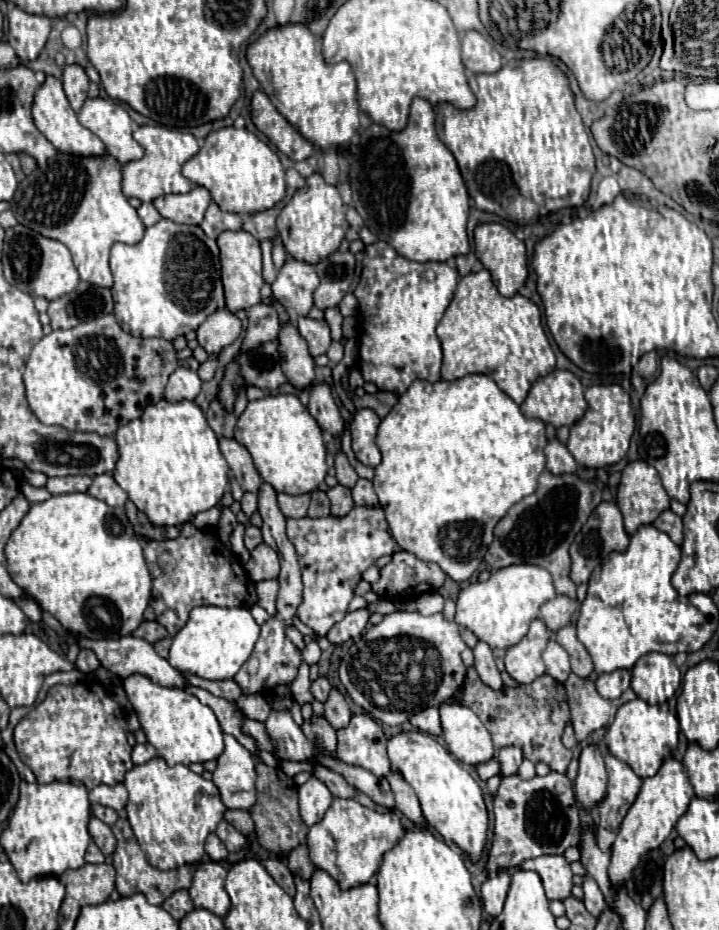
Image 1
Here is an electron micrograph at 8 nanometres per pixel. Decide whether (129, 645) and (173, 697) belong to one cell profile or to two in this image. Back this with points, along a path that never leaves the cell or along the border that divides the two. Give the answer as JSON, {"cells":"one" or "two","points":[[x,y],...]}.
{"cells":"two","points":[[122,681],[134,674],[141,674],[142,676],[147,676],[156,684],[160,683],[162,686],[185,689]]}

